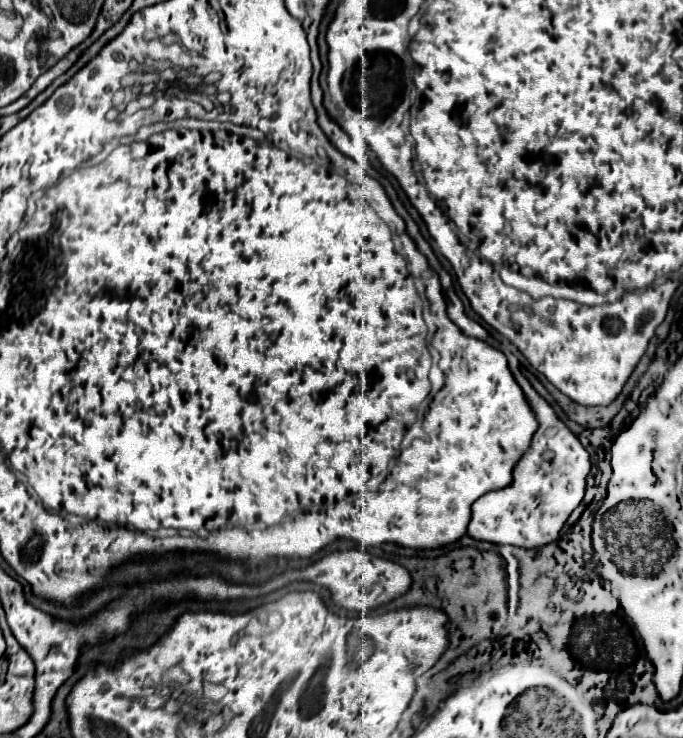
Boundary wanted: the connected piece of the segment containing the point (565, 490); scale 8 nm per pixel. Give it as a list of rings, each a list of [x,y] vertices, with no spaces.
[[[508,352],[512,372],[526,392],[526,398],[540,422],[540,430],[534,434],[532,448],[514,468],[514,482],[502,490],[484,494],[472,506],[472,520],[468,524],[468,536],[480,542],[510,544],[518,548],[542,548],[558,538],[558,532],[566,524],[572,510],[582,502],[586,492],[586,476],[590,474],[590,454],[584,450],[572,430],[556,416],[552,406],[532,388],[532,384],[520,372],[520,362]]]

